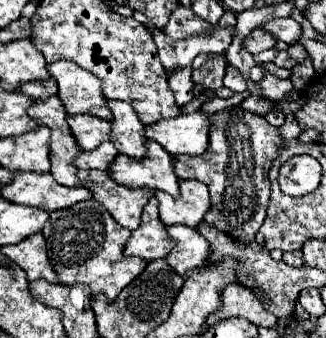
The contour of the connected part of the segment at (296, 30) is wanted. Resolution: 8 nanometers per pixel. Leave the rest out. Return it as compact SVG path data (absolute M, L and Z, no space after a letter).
M284 17L284 19L272 19L270 23L264 25L266 31L274 33L278 39L286 41L286 43L294 43L302 37L302 25L298 21L294 21L292 17Z

